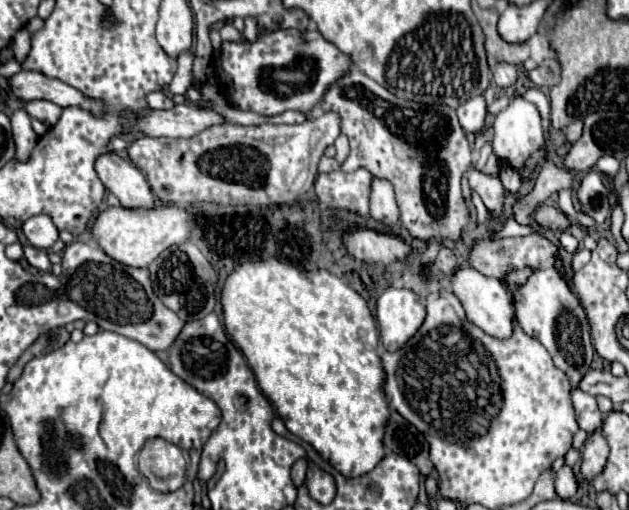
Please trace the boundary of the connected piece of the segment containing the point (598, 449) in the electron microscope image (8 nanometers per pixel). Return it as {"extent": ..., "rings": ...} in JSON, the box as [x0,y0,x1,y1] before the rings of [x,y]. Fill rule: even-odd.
{"extent":[580,432,610,480],"rings":[[[600,432],[590,434],[582,448],[582,468],[580,468],[582,478],[592,480],[594,476],[598,476],[608,462],[608,452],[610,452],[610,448],[608,448],[604,436]]]}

